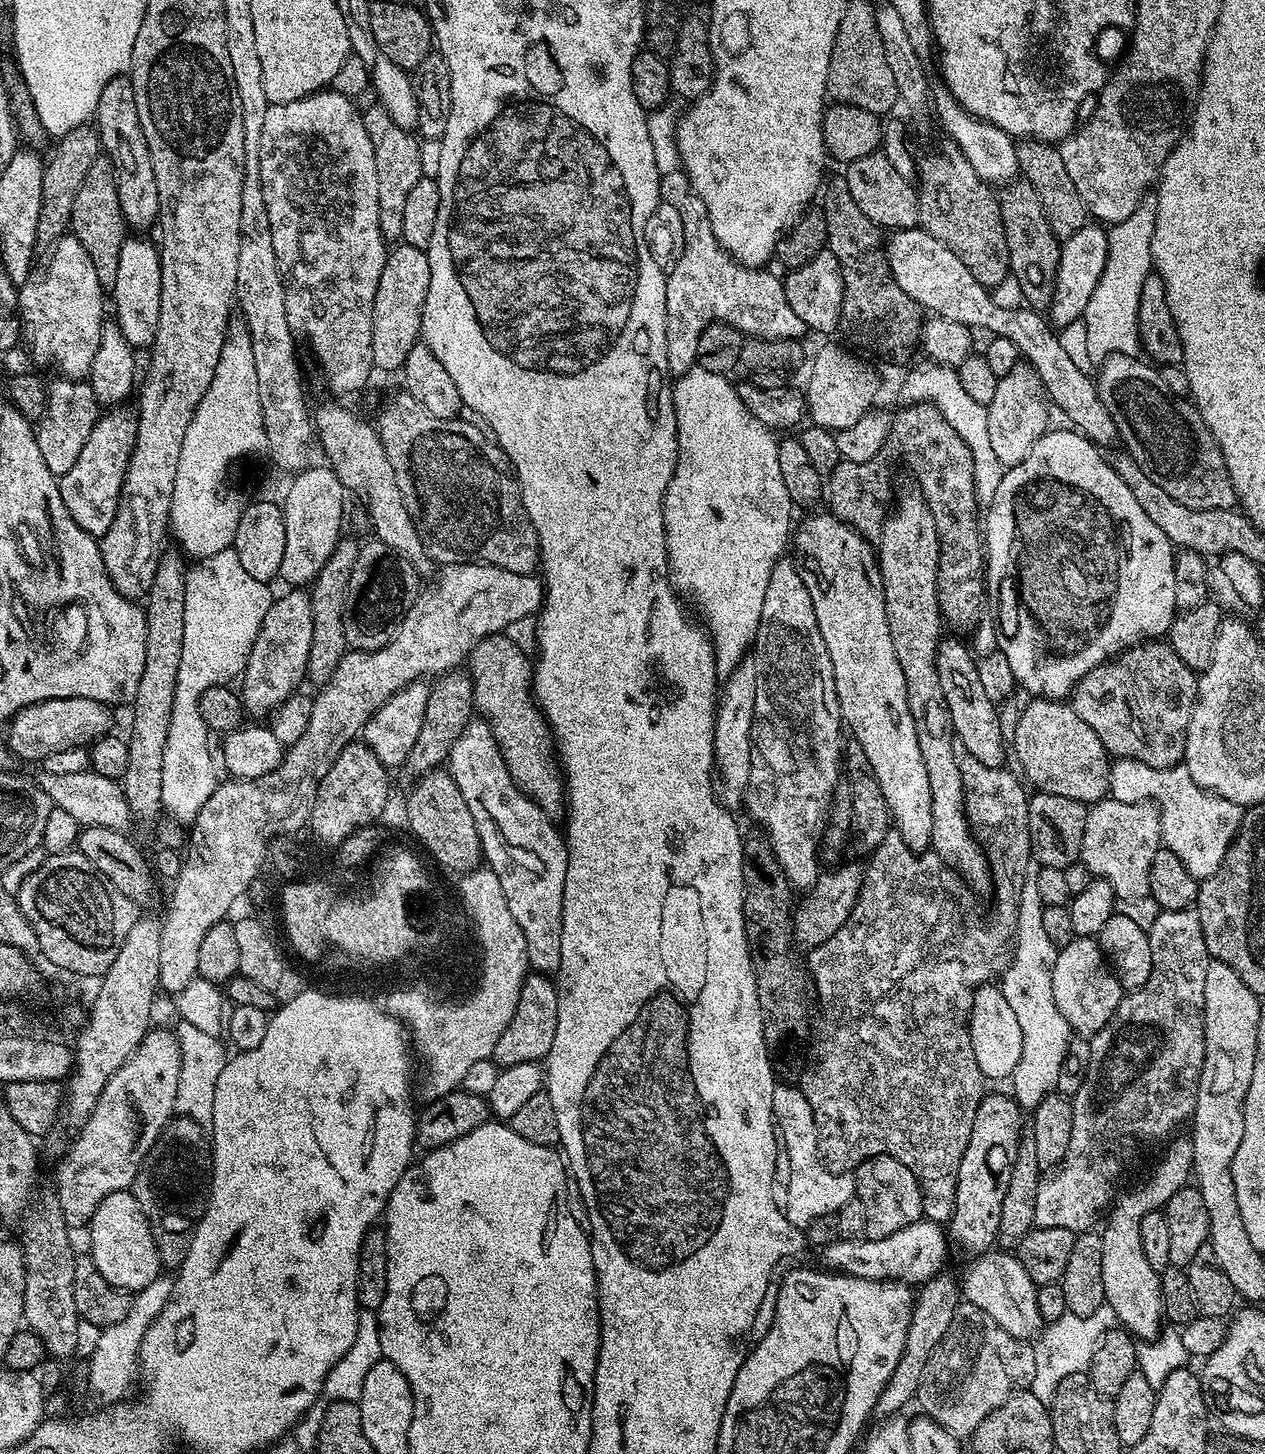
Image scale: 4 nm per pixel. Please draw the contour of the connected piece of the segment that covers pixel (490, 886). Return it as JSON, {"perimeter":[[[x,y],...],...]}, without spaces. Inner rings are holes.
{"perimeter":[[[479,866],[465,872],[459,877],[458,883],[464,891],[467,911],[473,912],[480,942],[484,945],[483,971],[478,975],[477,992],[459,1006],[443,1007],[428,1003],[423,994],[413,992],[386,994],[382,997],[384,1013],[406,1029],[411,1051],[419,1067],[420,1064],[424,1067],[424,1077],[418,1080],[418,1096],[424,1102],[457,1091],[470,1066],[491,1057],[494,1042],[498,1042],[502,1030],[514,1014],[520,987],[530,968],[524,935],[510,914],[498,878],[491,868]]]}

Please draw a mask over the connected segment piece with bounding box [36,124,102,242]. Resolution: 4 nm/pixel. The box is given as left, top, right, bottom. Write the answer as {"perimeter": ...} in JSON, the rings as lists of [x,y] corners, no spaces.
{"perimeter":[[[88,124],[70,130],[59,137],[55,144],[52,157],[47,157],[42,178],[42,206],[36,230],[36,238],[40,242],[51,242],[69,231],[74,194],[78,194],[78,186],[82,186],[82,178],[86,178],[86,170],[90,170],[90,166],[94,166],[94,162],[102,155],[99,131]]]}

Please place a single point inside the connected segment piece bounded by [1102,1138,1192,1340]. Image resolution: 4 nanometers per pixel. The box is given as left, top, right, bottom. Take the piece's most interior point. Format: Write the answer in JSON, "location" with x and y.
{"location":[1132,1289]}

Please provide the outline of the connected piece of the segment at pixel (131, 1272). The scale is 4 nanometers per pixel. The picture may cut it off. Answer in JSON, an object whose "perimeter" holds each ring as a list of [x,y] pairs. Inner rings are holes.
{"perimeter":[[[131,1191],[115,1192],[106,1197],[92,1215],[87,1232],[88,1240],[92,1243],[90,1255],[94,1266],[98,1266],[98,1274],[102,1274],[110,1286],[135,1294],[162,1275],[152,1225]]]}

